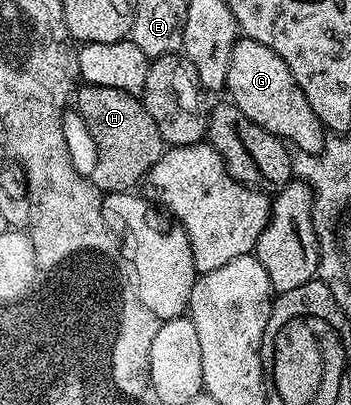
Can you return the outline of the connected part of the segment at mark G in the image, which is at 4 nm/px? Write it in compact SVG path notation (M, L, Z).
M240 36L235 42L233 55L229 59L226 92L231 93L230 104L245 111L245 115L249 115L257 127L265 127L265 131L279 137L288 146L296 150L299 148L300 154L318 155L326 147L328 130L324 129L321 119L313 115L313 107L309 107L305 91L297 87L293 71L285 67L285 59L281 59L277 51L265 47L265 43L257 43L245 36Z

